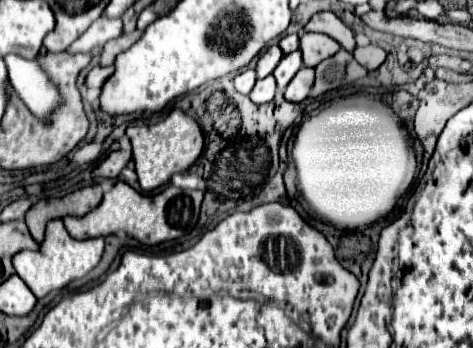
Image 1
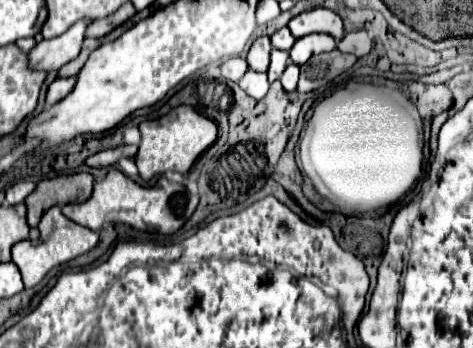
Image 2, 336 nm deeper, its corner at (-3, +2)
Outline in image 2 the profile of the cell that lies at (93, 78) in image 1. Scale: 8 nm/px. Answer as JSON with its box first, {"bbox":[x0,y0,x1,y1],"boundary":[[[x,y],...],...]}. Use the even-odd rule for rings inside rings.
{"bbox":[46,77,74,105],"boundary":[[[68,77],[68,79],[54,79],[52,83],[50,83],[50,87],[48,87],[48,91],[46,91],[46,105],[54,105],[54,103],[58,103],[60,99],[64,99],[68,93],[70,93],[70,89],[74,87],[74,77]]]}

